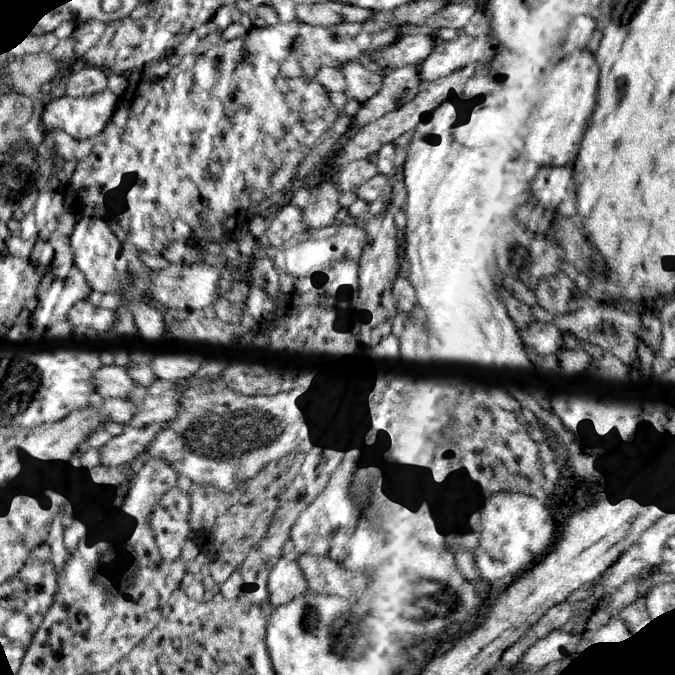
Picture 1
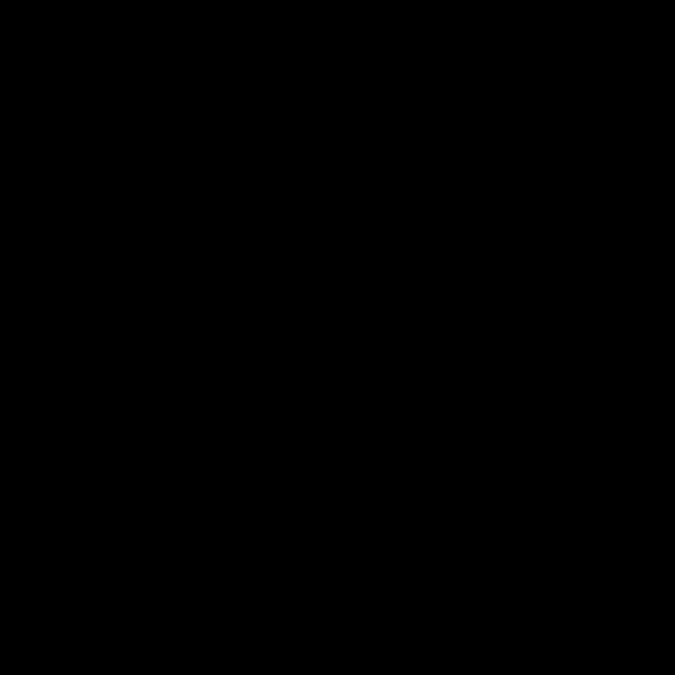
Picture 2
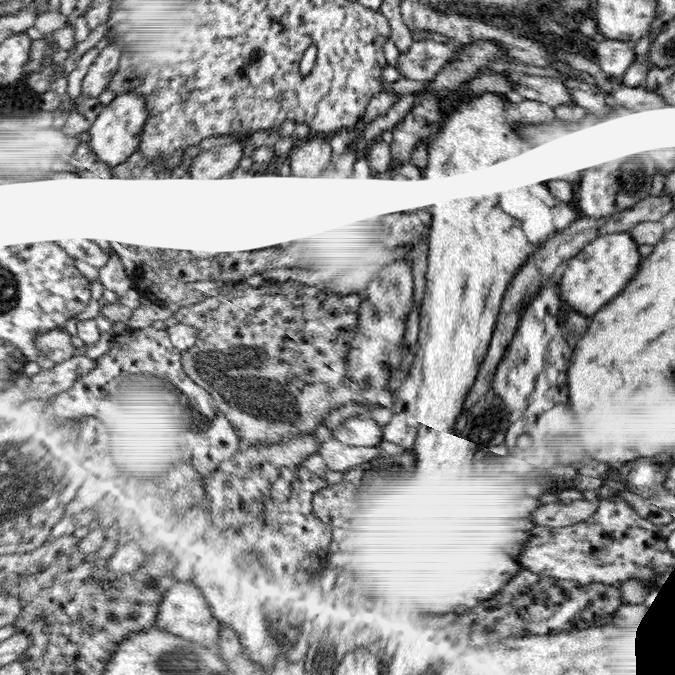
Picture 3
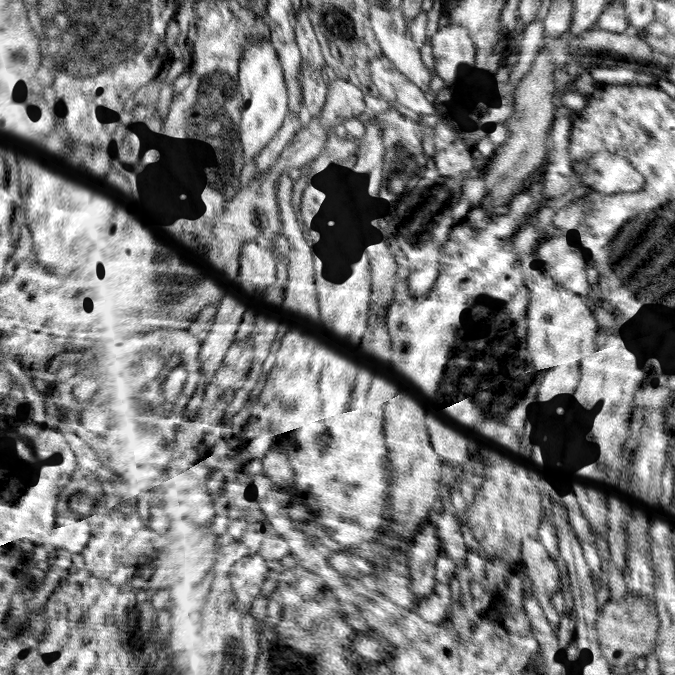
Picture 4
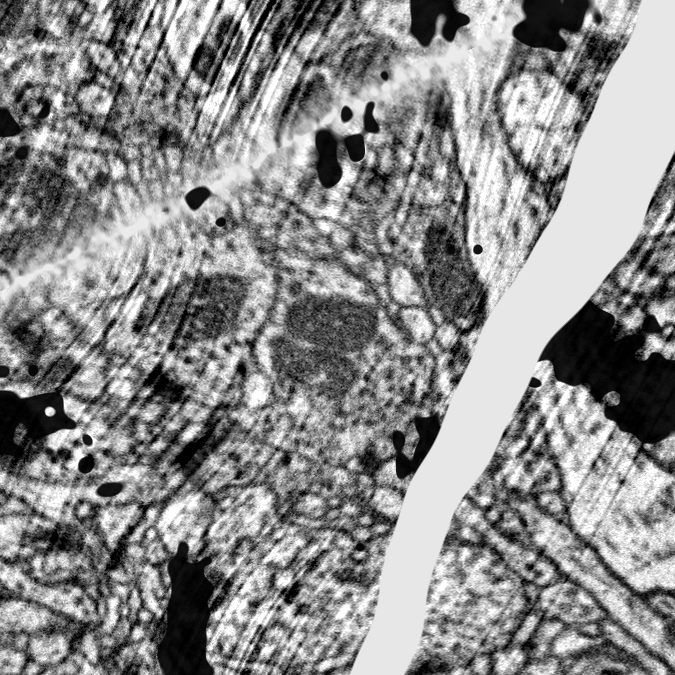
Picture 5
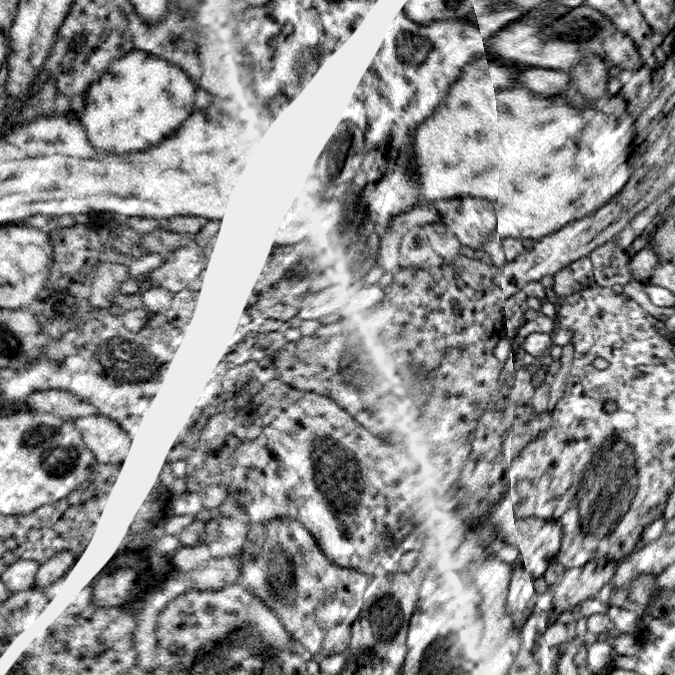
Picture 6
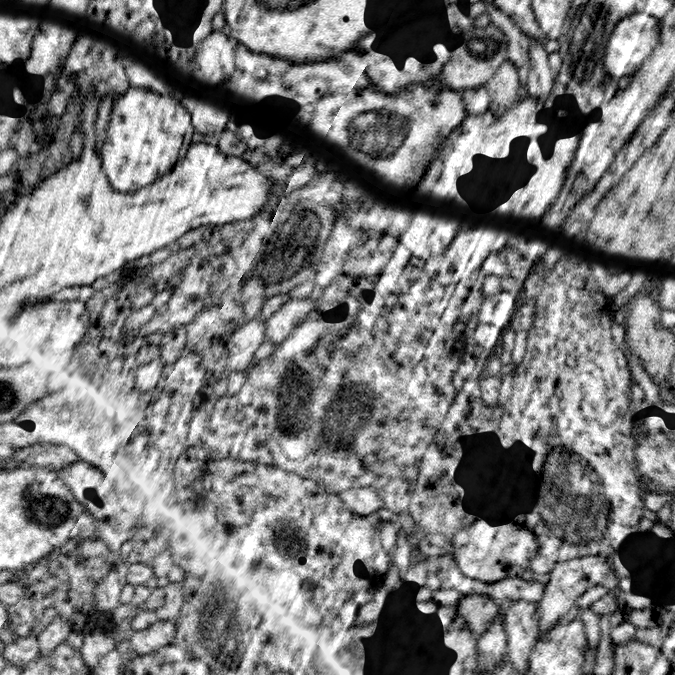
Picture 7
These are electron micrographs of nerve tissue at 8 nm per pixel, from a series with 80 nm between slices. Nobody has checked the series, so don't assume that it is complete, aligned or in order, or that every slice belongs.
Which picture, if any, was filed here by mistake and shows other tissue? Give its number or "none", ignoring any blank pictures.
4

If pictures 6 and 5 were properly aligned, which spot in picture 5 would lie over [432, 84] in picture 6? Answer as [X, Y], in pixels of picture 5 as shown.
[668, 462]

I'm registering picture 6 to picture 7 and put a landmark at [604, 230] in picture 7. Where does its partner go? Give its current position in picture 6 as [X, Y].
[668, 237]

